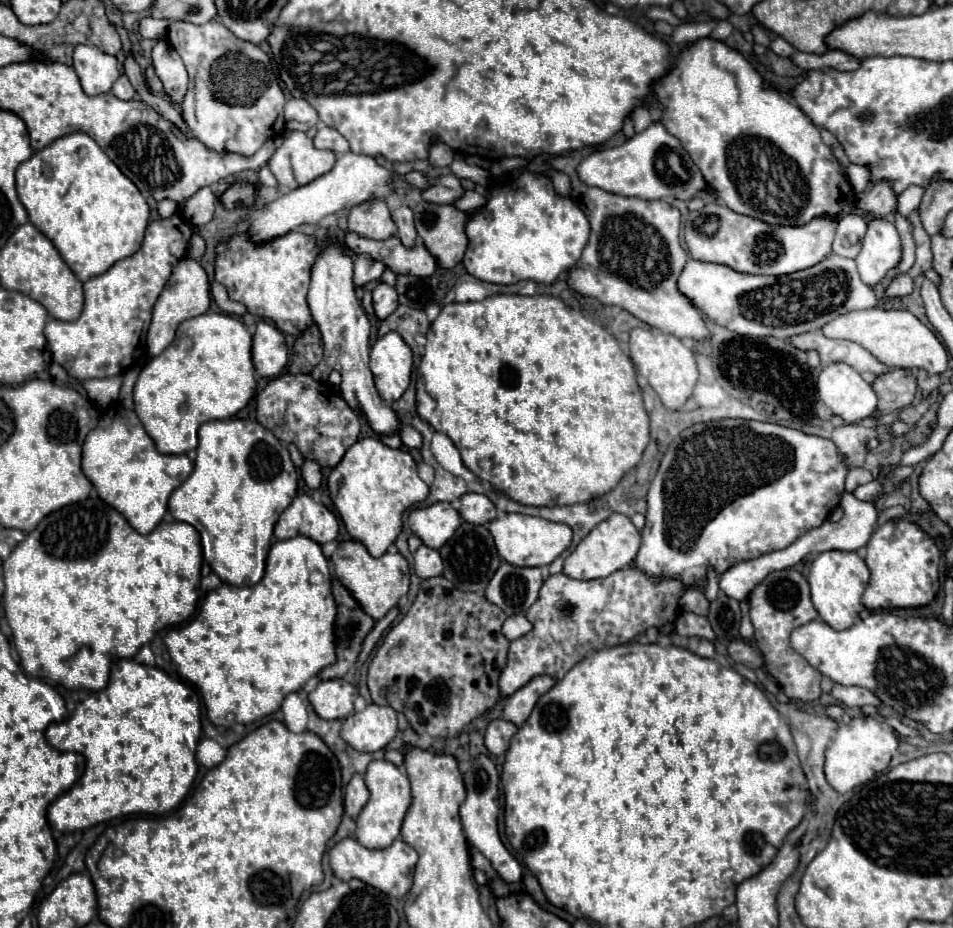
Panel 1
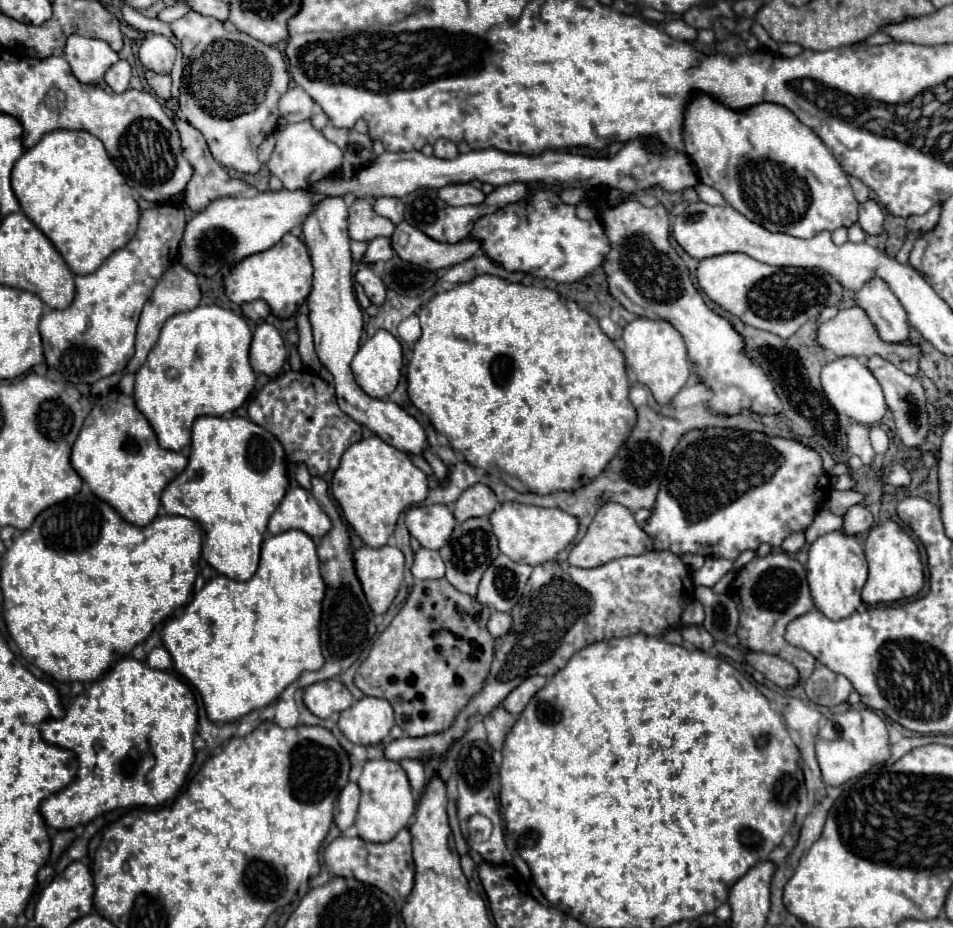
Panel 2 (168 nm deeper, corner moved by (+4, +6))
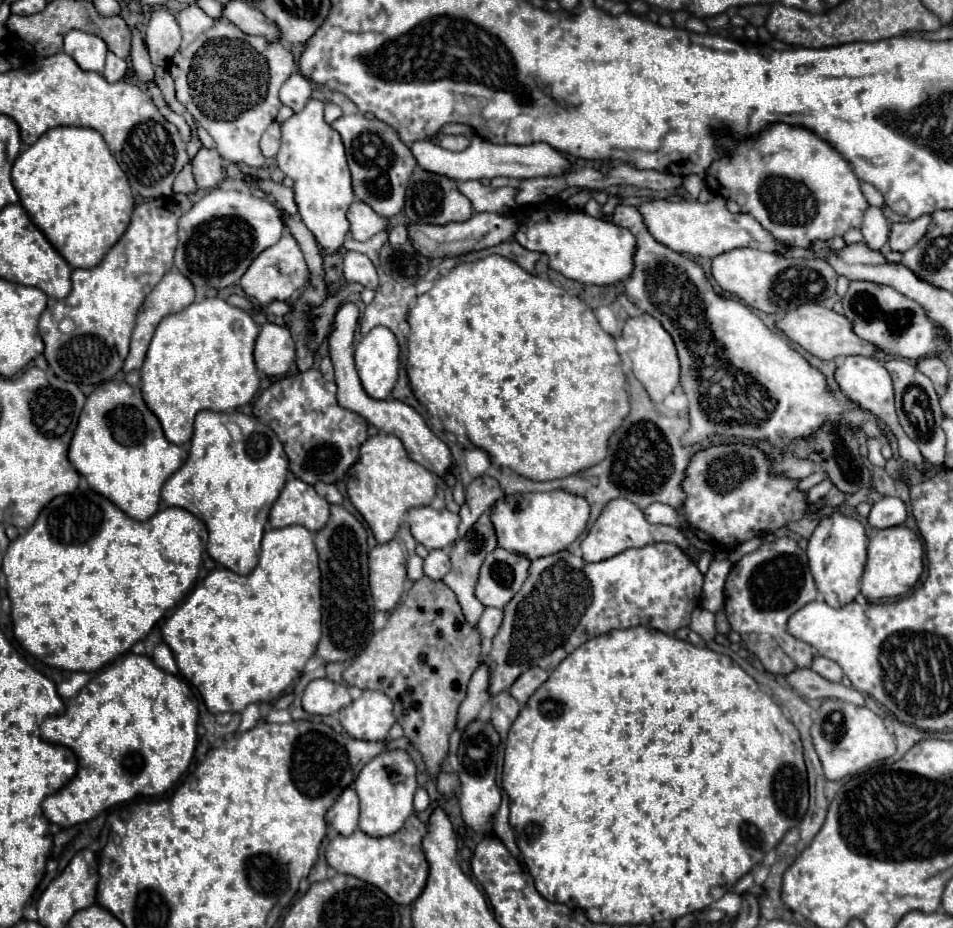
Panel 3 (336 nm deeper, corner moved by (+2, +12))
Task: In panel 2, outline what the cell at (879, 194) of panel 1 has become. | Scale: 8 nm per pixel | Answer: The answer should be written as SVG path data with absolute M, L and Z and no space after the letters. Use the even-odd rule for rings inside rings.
M866 200L858 206L858 224L868 234L880 234L884 224L882 206L876 200Z

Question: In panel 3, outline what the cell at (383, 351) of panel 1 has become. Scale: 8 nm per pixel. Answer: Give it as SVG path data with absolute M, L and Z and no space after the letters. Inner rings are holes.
M384 326L372 328L358 342L354 360L366 394L376 400L390 398L400 368L396 336Z

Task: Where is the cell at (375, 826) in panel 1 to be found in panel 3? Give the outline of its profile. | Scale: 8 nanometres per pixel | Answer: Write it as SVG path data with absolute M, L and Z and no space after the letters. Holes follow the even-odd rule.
M382 750L378 756L374 756L354 780L354 790L360 798L360 830L376 838L398 832L404 820L414 812L412 798L416 788L416 764L408 752Z

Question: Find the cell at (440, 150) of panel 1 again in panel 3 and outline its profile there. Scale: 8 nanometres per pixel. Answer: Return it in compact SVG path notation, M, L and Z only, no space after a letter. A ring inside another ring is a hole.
M440 136L440 146L452 152L462 152L464 148L468 148L470 138L468 136Z

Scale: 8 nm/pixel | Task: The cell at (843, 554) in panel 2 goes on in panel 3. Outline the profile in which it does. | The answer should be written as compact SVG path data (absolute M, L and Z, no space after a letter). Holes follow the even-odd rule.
M834 512L832 516L822 518L818 528L814 530L814 536L816 534L822 534L822 544L820 548L806 550L810 572L814 576L814 582L824 602L828 602L832 608L842 608L852 600L856 600L856 596L860 594L860 580L866 564L868 536L864 532L864 526L856 518L844 516L840 512Z

